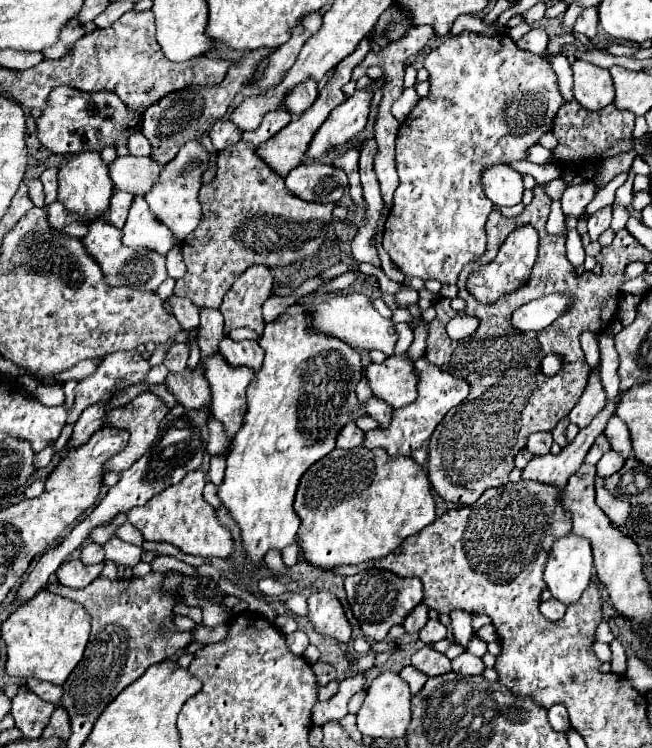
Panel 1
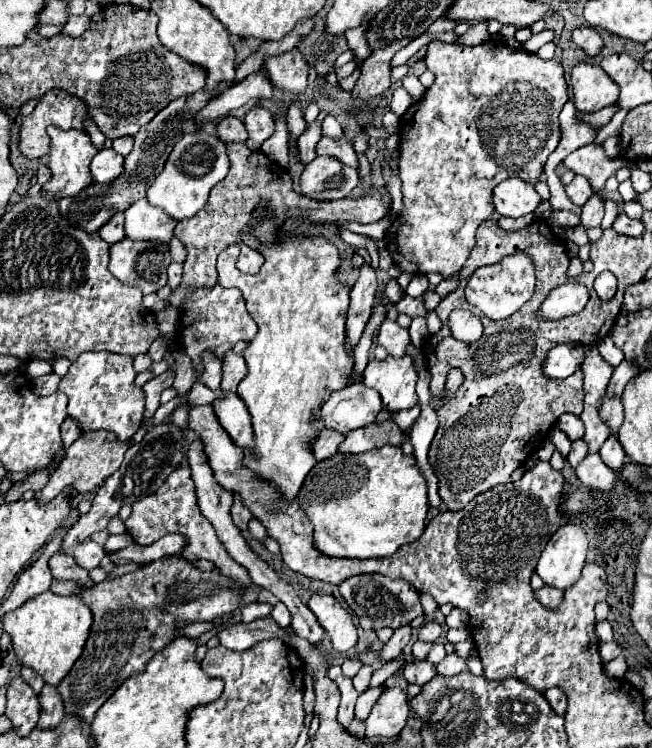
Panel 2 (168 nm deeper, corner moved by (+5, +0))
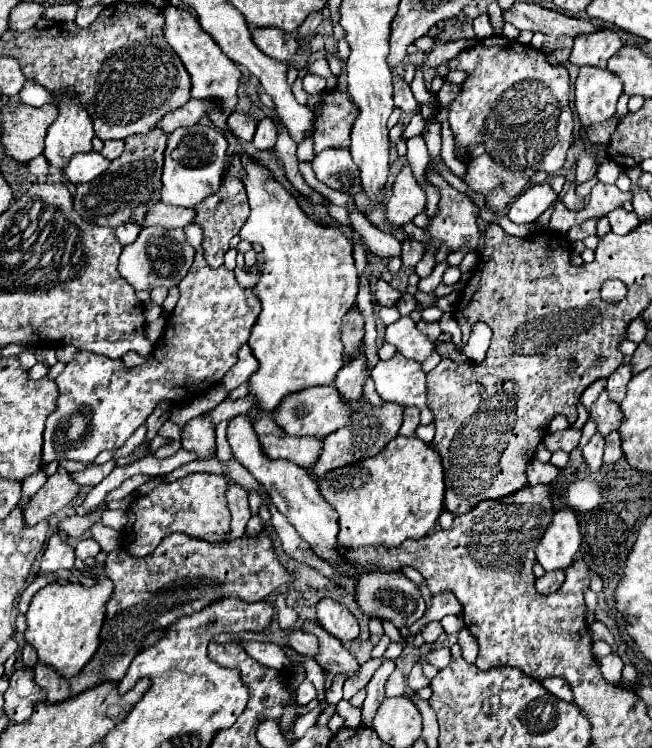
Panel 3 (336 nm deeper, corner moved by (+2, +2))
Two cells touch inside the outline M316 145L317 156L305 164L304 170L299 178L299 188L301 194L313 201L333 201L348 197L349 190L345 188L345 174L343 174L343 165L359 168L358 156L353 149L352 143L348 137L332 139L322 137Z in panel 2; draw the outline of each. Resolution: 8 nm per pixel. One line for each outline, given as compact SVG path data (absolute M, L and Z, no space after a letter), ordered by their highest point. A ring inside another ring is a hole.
M344 136L344 138L340 139L322 137L320 139L316 145L317 155L332 156L332 158L336 158L345 166L359 168L357 153L355 153L355 149L353 149L348 137Z
M317 155L304 166L299 178L303 196L313 201L333 201L348 197L342 162L332 156Z

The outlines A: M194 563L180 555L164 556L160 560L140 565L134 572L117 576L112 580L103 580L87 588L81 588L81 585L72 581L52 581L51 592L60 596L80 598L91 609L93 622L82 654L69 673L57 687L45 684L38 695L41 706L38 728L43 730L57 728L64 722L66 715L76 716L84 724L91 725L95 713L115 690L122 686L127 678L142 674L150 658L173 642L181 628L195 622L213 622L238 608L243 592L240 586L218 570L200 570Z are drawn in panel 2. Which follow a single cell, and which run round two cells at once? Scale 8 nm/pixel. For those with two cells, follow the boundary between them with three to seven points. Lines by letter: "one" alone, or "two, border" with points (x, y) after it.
A: two, border (56, 687), (62, 701), (66, 714)

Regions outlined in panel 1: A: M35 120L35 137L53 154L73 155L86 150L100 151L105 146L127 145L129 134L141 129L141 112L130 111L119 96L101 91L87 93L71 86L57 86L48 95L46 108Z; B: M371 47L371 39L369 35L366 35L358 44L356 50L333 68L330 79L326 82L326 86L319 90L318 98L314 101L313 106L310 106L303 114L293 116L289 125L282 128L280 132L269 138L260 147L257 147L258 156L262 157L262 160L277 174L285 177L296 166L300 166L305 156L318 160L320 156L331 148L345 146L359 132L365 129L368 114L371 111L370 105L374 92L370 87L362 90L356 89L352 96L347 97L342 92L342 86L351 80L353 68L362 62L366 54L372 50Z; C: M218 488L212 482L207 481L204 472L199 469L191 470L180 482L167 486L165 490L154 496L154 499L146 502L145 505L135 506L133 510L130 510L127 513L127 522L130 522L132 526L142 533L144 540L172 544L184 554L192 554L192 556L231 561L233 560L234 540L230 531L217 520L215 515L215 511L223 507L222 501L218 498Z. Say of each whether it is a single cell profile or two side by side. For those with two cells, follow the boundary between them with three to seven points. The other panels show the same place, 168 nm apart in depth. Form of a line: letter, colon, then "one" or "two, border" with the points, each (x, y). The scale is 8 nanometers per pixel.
A: one
B: two, border (347, 98), (325, 118), (313, 134), (305, 151), (306, 155)
C: two, border (206, 480), (202, 496), (215, 510)

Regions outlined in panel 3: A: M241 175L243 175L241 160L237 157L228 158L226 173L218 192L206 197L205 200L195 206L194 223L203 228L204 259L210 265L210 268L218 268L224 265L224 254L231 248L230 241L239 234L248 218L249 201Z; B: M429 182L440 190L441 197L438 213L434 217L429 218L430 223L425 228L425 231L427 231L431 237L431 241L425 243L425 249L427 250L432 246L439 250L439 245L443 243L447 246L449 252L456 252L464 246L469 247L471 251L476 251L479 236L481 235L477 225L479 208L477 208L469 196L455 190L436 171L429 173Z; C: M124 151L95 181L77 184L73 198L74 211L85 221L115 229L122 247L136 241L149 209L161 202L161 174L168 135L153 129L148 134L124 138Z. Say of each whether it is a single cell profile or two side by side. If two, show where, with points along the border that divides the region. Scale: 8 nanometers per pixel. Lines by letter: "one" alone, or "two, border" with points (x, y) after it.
A: one
B: one
C: two, border (140, 227), (134, 222), (127, 222), (114, 228)

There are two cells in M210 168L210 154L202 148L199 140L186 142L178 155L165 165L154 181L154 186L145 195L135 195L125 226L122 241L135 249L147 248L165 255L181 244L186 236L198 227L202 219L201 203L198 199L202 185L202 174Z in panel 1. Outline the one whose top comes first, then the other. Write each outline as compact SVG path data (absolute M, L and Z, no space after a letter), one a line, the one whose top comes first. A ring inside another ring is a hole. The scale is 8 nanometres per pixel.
M199 140L186 142L178 155L165 165L154 181L154 186L145 194L150 211L174 233L181 244L186 236L198 227L202 219L201 203L198 199L202 185L202 174L210 168L210 154L202 148Z
M135 195L121 231L123 243L130 248L147 248L165 255L180 244L174 233L150 211L145 195Z

